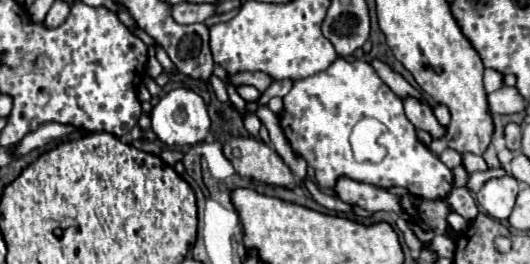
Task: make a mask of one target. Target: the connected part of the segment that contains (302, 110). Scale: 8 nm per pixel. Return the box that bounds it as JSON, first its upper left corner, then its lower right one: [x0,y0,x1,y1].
[278,58,452,200]

